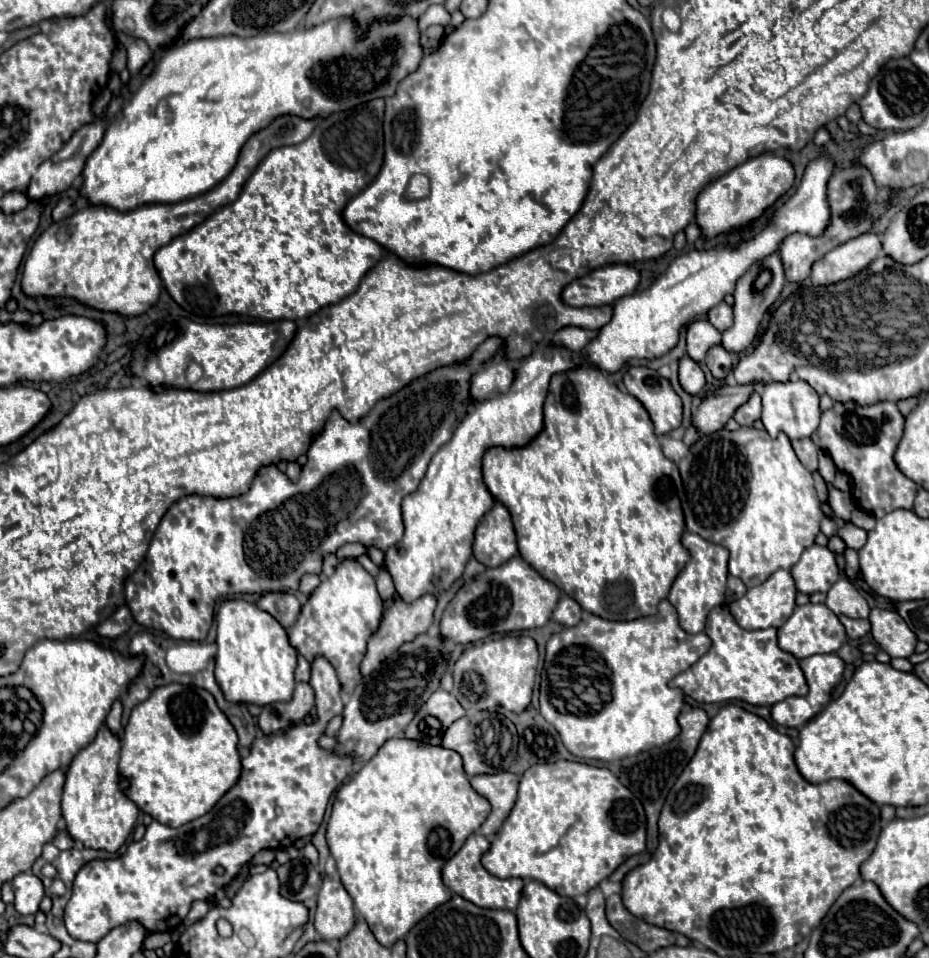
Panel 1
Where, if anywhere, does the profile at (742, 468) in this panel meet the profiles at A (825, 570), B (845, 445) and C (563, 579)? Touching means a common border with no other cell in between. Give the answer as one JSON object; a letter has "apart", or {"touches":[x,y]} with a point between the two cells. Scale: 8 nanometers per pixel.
{"A":{"touches":[800,555]},"B":"apart","C":{"touches":[684,518]}}

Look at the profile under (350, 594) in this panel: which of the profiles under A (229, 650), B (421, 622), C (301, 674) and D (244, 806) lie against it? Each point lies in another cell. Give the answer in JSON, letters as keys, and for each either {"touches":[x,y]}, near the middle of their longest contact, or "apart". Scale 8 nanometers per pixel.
{"A":{"touches":[290,643]},"B":{"touches":[368,640]},"C":{"touches":[304,657]},"D":{"touches":[334,671]}}

